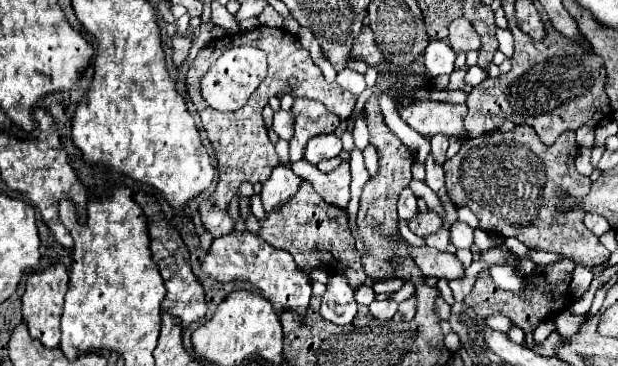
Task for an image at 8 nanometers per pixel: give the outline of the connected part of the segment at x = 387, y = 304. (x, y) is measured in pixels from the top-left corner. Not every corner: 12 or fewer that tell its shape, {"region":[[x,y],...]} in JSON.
{"region":[[373,301],[369,311],[379,321],[391,321],[397,303]]}

